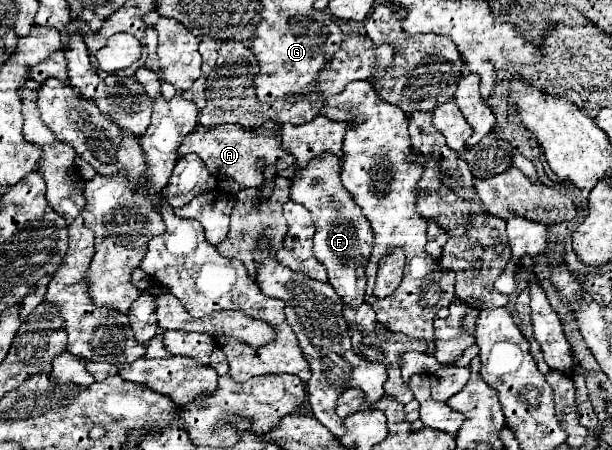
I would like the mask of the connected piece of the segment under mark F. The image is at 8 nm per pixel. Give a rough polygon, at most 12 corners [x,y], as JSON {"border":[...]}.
{"border":[[329,154],[293,178],[313,214],[313,254],[351,308],[361,306],[373,234],[341,162]]}

